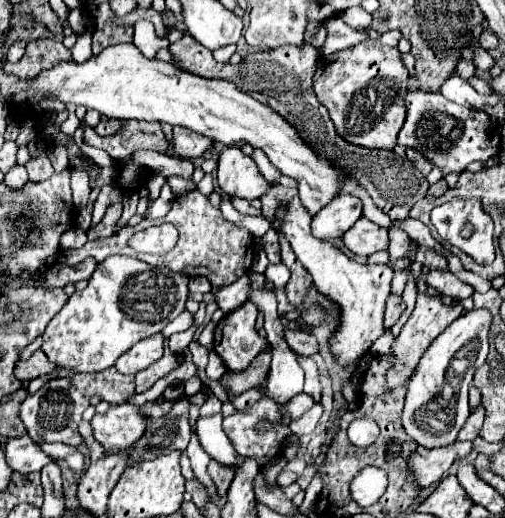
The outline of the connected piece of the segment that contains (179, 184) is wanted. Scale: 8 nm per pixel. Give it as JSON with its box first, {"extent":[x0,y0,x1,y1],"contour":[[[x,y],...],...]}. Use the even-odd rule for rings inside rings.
{"extent":[166,176,196,197],"contour":[[[171,176],[166,178],[166,182],[169,184],[171,190],[176,191],[176,192],[172,191],[175,197],[180,197],[185,193],[189,193],[191,189],[192,191],[196,189],[195,183],[193,183],[192,181],[185,181],[185,179],[181,179],[181,177],[177,177],[177,176]],[[177,190],[182,190],[182,191],[177,192]]]}

